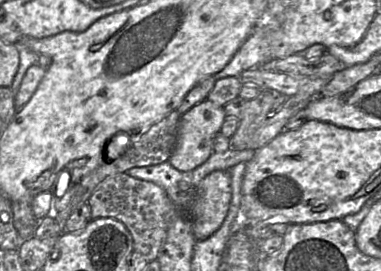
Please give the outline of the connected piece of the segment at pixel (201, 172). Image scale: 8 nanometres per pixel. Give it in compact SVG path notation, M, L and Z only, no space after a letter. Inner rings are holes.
M227 150L224 153L213 153L203 164L192 171L193 188L210 173L214 171L229 171L235 165L241 162L249 162L256 154L255 150Z

